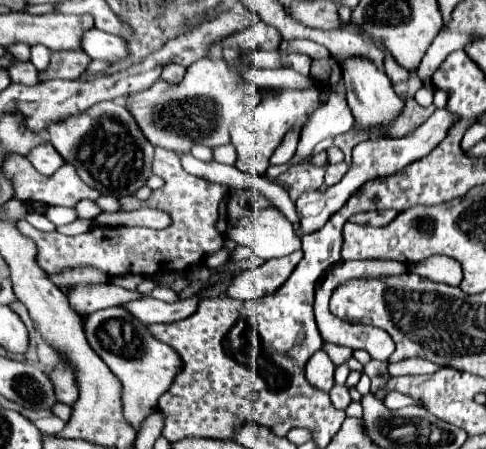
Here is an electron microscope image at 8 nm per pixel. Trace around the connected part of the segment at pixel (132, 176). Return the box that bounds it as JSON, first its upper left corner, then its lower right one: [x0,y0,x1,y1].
[47,101,153,195]

